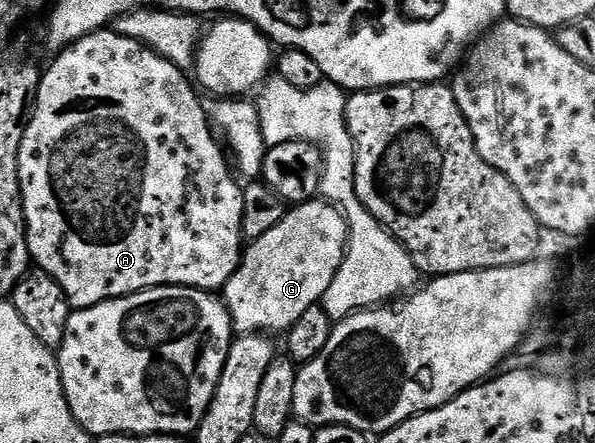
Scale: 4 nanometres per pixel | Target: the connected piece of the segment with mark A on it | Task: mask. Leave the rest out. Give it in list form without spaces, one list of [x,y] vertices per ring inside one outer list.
[[[108,27],[78,39],[67,49],[59,50],[55,57],[56,62],[43,70],[40,90],[36,92],[20,144],[20,197],[24,201],[24,227],[28,230],[28,252],[31,260],[40,264],[37,265],[39,272],[48,273],[56,280],[73,310],[89,309],[103,301],[129,297],[163,285],[223,290],[224,284],[240,266],[242,246],[245,244],[242,231],[244,191],[233,166],[220,154],[220,145],[212,134],[213,122],[203,110],[201,94],[191,80],[188,82],[184,78],[187,77],[185,70],[162,59],[162,55],[146,48],[140,41],[124,37]]]

